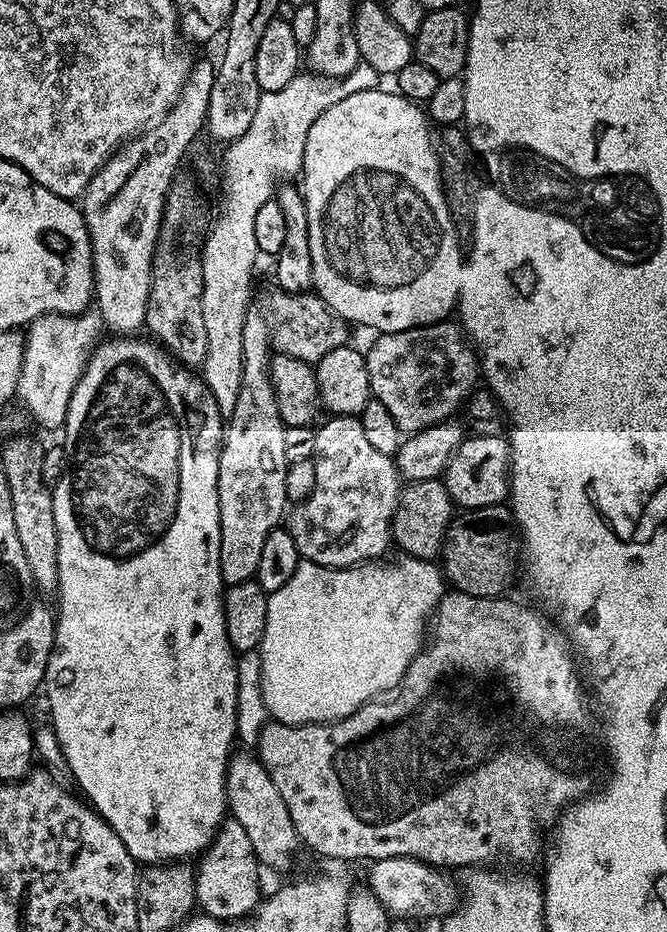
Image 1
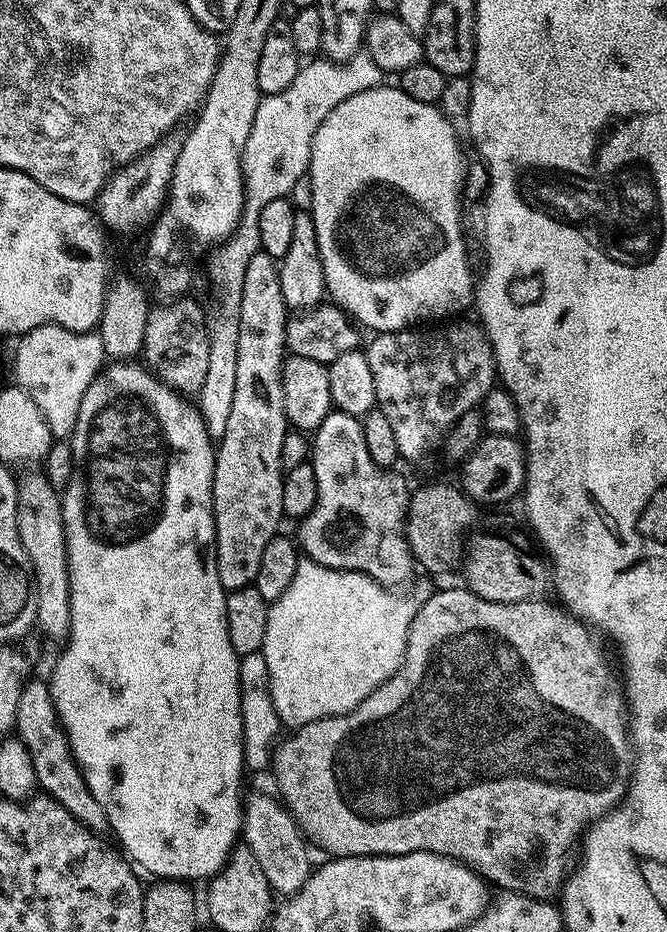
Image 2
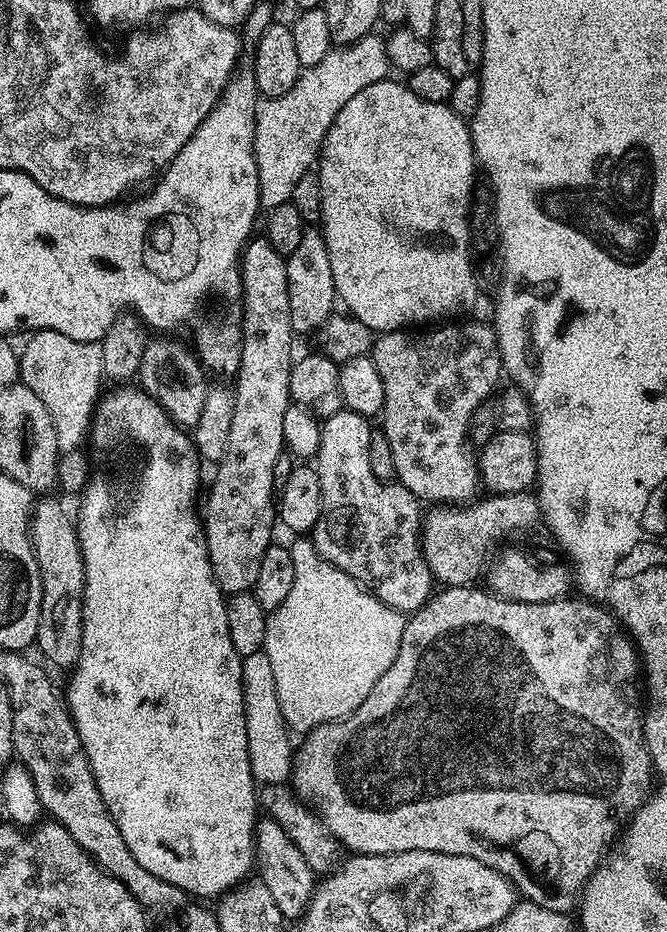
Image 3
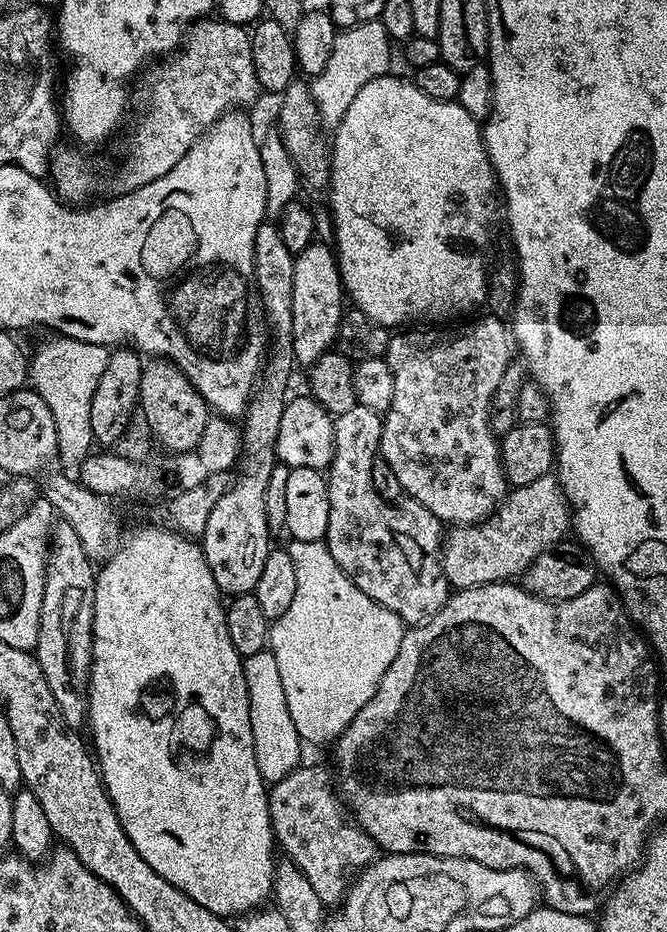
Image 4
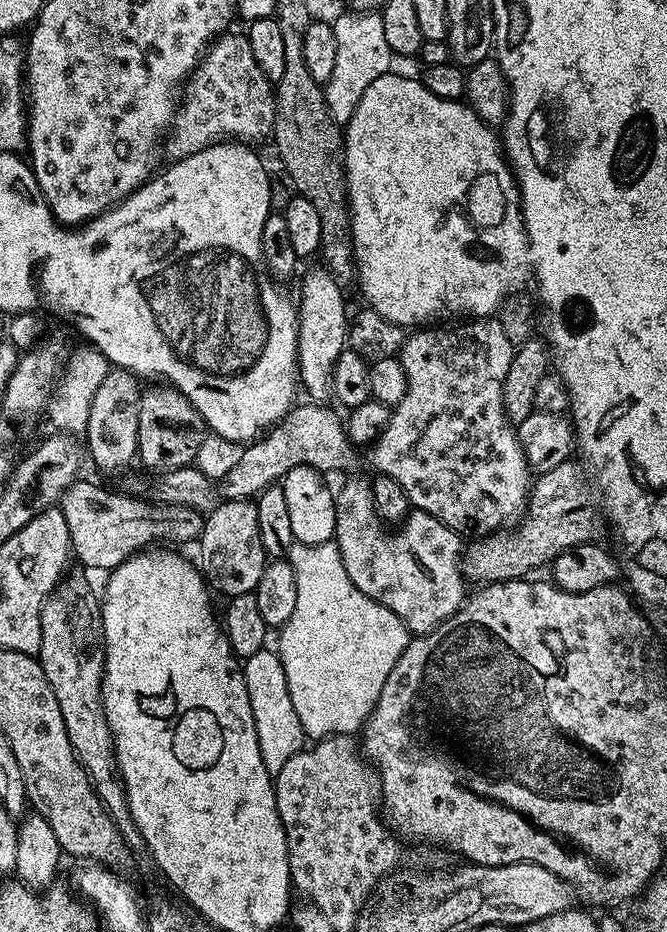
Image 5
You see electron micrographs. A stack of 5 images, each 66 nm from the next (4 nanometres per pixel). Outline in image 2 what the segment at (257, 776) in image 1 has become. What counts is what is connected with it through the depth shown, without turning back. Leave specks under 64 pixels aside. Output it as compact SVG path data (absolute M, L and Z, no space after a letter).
M256 792L245 799L242 840L250 850L254 850L254 858L258 858L258 866L262 866L262 874L266 874L266 882L273 893L277 897L287 898L299 892L308 881L314 871L314 864L308 861L309 845L299 824L283 803L275 795L272 796Z

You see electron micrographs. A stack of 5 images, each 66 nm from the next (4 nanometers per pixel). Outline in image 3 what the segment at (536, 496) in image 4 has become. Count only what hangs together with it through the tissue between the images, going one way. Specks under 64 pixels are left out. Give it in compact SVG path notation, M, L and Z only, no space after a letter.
M531 491L506 494L505 496L492 494L487 498L489 500L480 498L463 506L432 506L423 513L420 545L424 548L424 557L432 571L433 581L440 583L441 580L441 585L449 588L475 585L479 581L476 579L479 576L481 579L487 573L498 549L501 547L499 544L507 536L512 536L515 532L524 532L527 528L532 528L535 524L541 523L540 501Z

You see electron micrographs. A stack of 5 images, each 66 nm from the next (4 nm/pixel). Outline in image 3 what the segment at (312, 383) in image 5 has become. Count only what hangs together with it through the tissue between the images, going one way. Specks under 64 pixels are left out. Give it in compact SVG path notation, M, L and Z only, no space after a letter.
M305 227L302 240L294 249L294 254L286 257L286 278L290 296L290 322L293 333L312 332L323 328L328 317L337 307L338 297L334 286L334 274L330 274L330 254L326 254L324 233L319 227Z

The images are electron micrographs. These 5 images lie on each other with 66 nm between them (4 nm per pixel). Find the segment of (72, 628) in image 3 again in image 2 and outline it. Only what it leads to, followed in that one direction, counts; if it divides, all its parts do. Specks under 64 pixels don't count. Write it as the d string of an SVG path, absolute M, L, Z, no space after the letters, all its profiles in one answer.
M43 471L21 472L16 481L16 525L36 583L36 624L50 639L64 642L70 630L70 578L61 493L50 486Z

